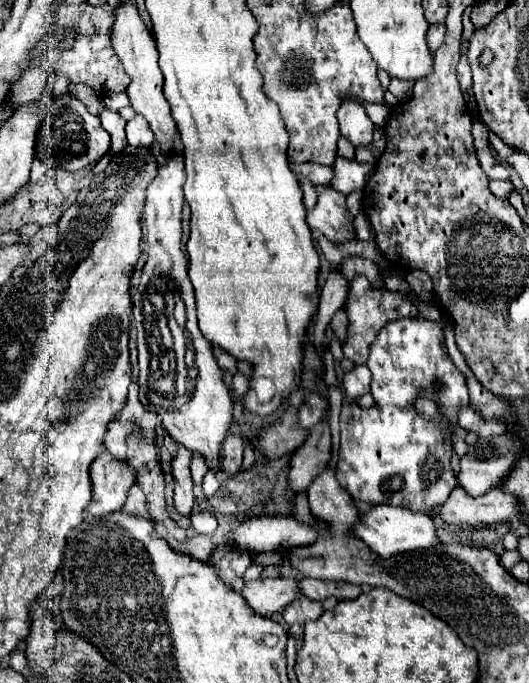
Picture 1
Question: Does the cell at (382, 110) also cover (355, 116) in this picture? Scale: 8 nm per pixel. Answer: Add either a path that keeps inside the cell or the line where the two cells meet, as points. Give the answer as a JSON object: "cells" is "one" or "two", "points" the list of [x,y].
{"cells":"two","points":[[360,103],[365,108],[366,114],[368,114],[368,116],[372,119],[372,122],[375,124],[375,126]]}

